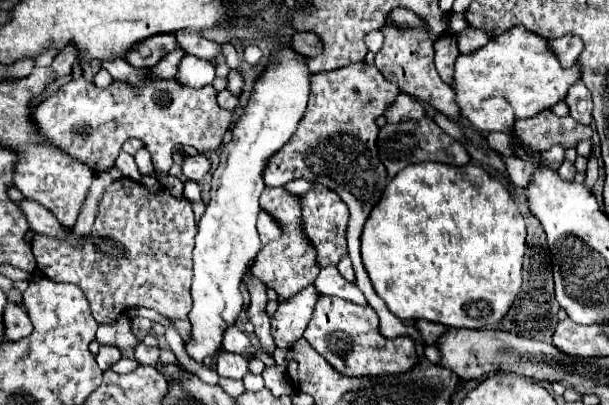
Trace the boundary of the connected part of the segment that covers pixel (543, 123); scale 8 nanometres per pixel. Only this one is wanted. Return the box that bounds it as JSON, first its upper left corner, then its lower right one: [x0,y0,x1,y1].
[514,110,592,158]

